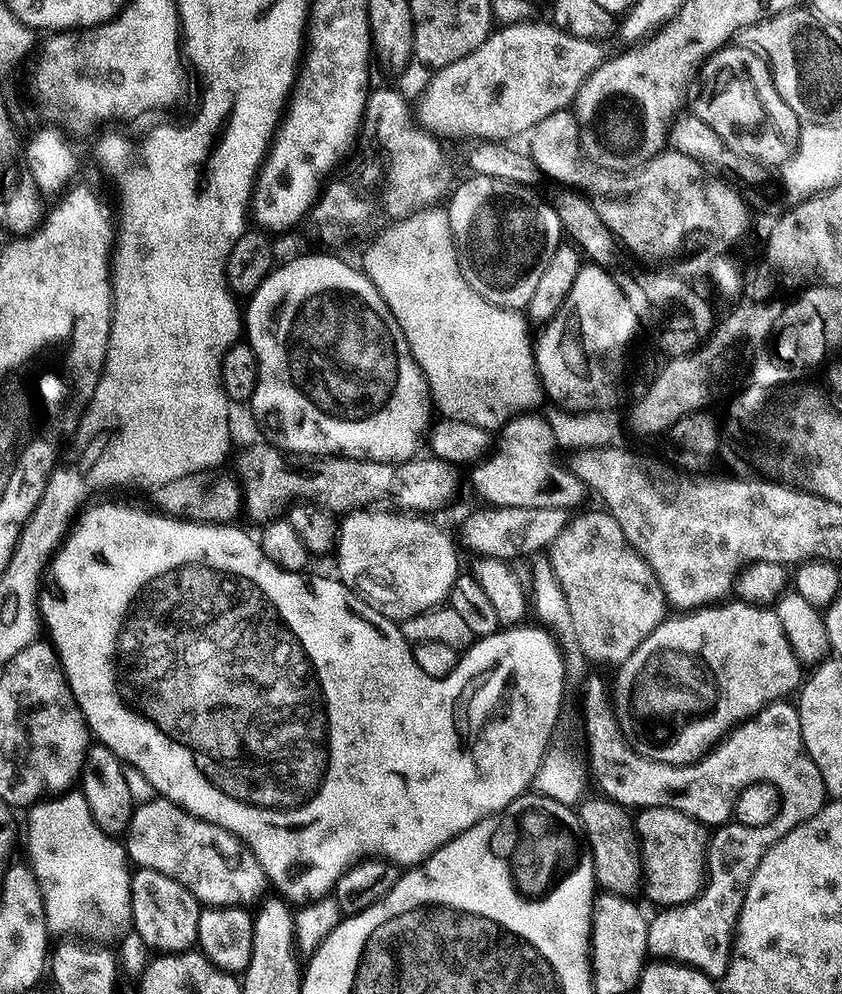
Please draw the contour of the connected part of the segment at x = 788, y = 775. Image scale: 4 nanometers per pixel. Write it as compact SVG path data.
M780 698L765 704L755 716L737 723L704 759L693 765L702 772L732 772L732 776L761 778L772 776L772 785L778 793L778 811L769 824L746 826L729 822L711 833L706 883L700 889L700 895L689 904L657 911L657 916L653 915L648 921L648 950L653 957L686 964L713 978L724 977L732 961L734 933L744 908L744 892L765 853L824 807L826 793L822 774L804 748L797 705L788 702Z

